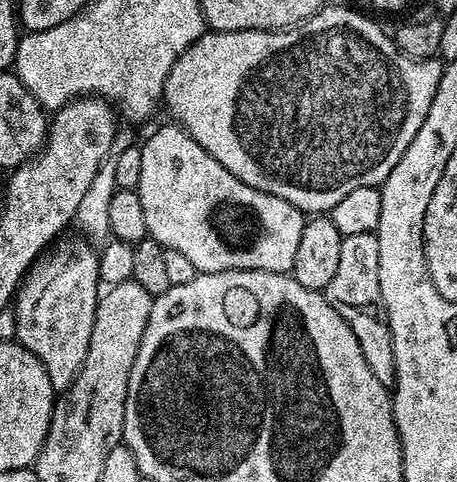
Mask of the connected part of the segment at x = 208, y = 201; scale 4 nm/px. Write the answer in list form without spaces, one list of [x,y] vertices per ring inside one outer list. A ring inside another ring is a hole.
[[[175,123],[167,124],[162,126],[161,129],[154,130],[145,141],[143,138],[140,145],[142,151],[142,179],[138,186],[138,192],[142,199],[142,212],[146,214],[148,236],[164,246],[165,249],[173,249],[179,251],[182,255],[186,255],[186,259],[190,259],[190,263],[194,263],[194,267],[201,273],[221,273],[231,269],[257,269],[267,273],[291,274],[294,267],[294,255],[298,252],[298,242],[302,239],[302,227],[306,220],[305,214],[301,213],[298,207],[286,203],[286,199],[278,199],[278,195],[263,193],[246,183],[242,183],[242,179],[230,175],[230,171],[226,171],[226,167],[222,167],[222,163],[218,163],[218,159],[214,159],[214,155],[207,153],[188,132]]]

